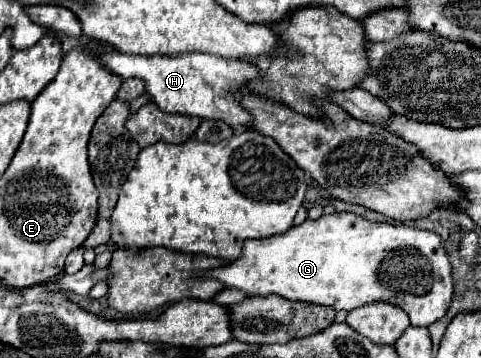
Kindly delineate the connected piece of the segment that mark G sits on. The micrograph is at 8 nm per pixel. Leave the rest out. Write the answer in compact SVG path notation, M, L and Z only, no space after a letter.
M354 213L322 215L316 221L306 219L302 225L290 227L284 235L246 241L240 259L226 267L210 269L206 275L222 281L226 287L240 289L246 295L280 295L288 301L326 305L336 311L352 311L368 303L384 301L402 307L414 327L428 327L442 319L450 309L454 295L452 265L440 235L406 225L396 227L388 223L374 223Z

